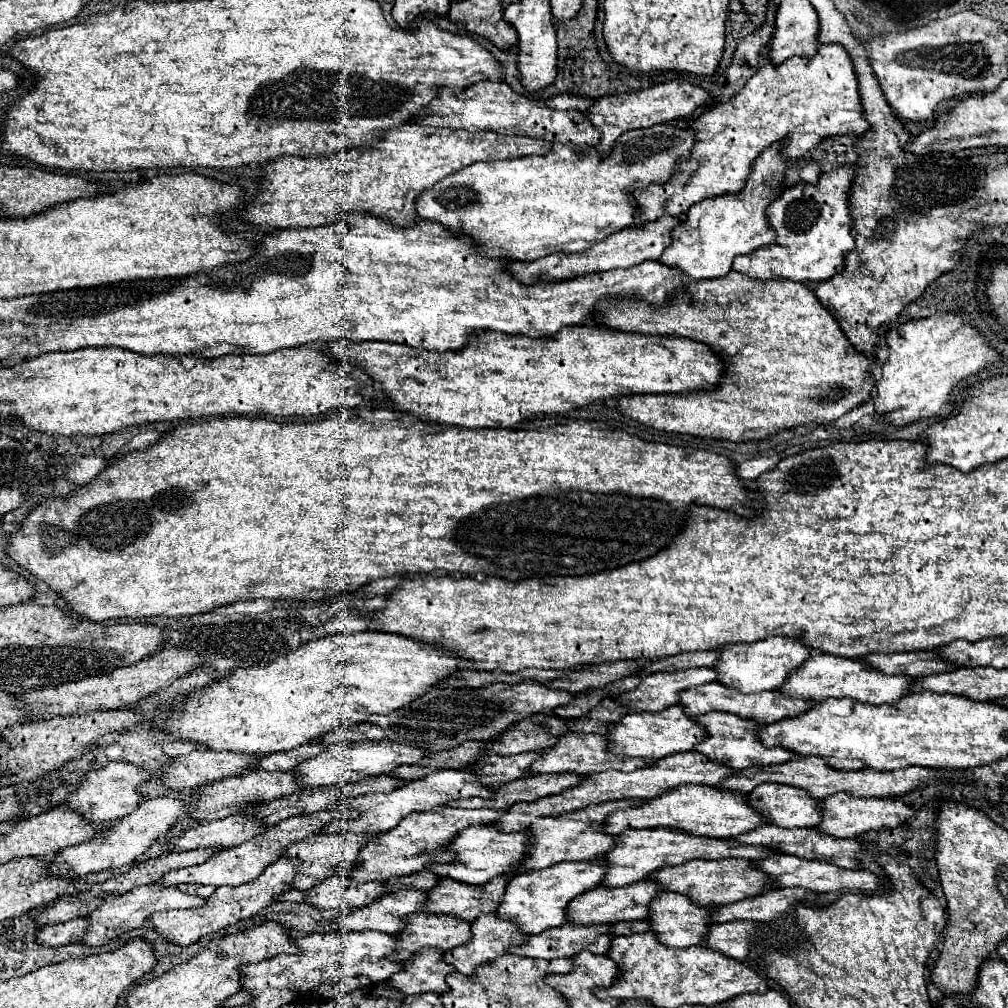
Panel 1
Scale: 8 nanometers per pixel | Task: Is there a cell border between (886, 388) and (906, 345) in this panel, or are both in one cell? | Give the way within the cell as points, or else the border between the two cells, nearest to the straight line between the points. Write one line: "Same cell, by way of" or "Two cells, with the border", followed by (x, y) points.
Same cell, by way of (900, 382)

